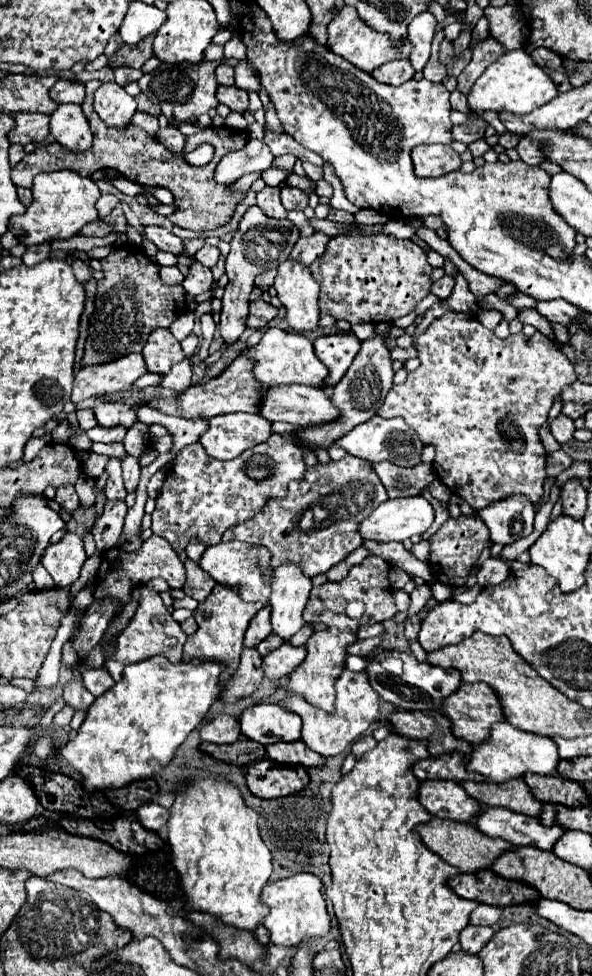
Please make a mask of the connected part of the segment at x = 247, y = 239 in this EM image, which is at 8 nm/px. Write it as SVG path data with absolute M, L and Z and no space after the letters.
M249 207L243 221L239 223L239 229L235 231L235 237L231 241L231 253L227 257L227 277L229 283L225 287L223 295L223 309L221 309L221 321L219 321L219 335L225 341L225 345L233 345L239 341L239 337L245 331L247 323L247 307L249 307L249 295L253 291L253 281L263 271L277 267L283 259L289 257L295 241L299 239L299 231L295 231L293 223L289 219L269 219L259 207Z

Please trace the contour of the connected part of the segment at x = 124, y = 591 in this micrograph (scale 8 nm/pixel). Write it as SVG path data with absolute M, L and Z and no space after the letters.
M151 535L143 543L143 547L139 551L135 551L135 553L125 553L119 547L113 547L113 549L105 551L103 557L101 557L99 573L97 573L95 599L115 597L115 599L121 601L121 607L123 607L131 599L131 589L135 585L145 585L153 577L165 579L173 589L181 589L183 587L183 563L179 561L175 549L163 537L159 537L159 535Z

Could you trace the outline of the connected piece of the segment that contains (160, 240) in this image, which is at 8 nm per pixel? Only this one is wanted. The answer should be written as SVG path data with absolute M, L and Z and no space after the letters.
M147 225L143 227L143 235L157 245L157 249L163 249L163 251L173 251L173 253L183 253L183 245L181 245L181 239L175 237L173 233L169 233L167 229L163 227L155 227L155 225Z

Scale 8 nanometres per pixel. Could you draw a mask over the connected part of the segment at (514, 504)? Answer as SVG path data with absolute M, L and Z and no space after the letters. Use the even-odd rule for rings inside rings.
M521 495L493 503L479 513L479 517L489 527L491 541L499 545L509 545L521 537L527 537L533 531L533 515L535 509ZM513 523L521 523L519 533L513 533Z

